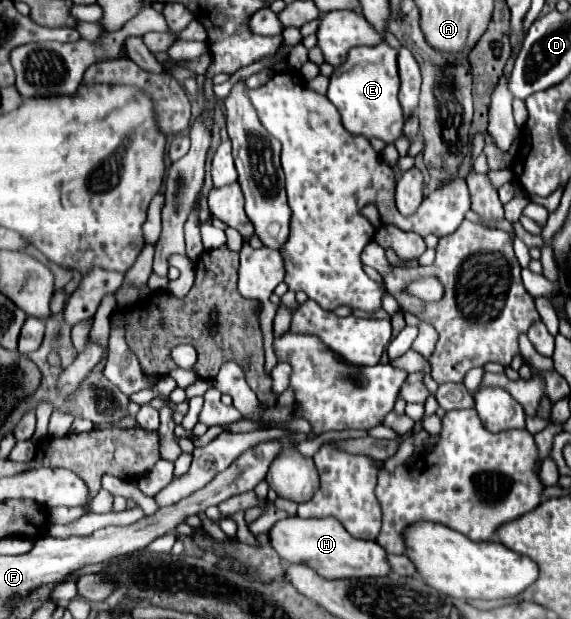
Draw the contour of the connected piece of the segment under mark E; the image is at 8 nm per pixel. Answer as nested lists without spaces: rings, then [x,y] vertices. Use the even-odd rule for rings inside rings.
[[[386,42],[378,46],[358,46],[352,48],[348,60],[340,64],[332,76],[328,86],[328,100],[338,108],[342,116],[342,124],[348,132],[356,136],[380,138],[386,144],[394,142],[402,134],[404,112],[398,102],[398,66],[396,66],[396,50]]]

